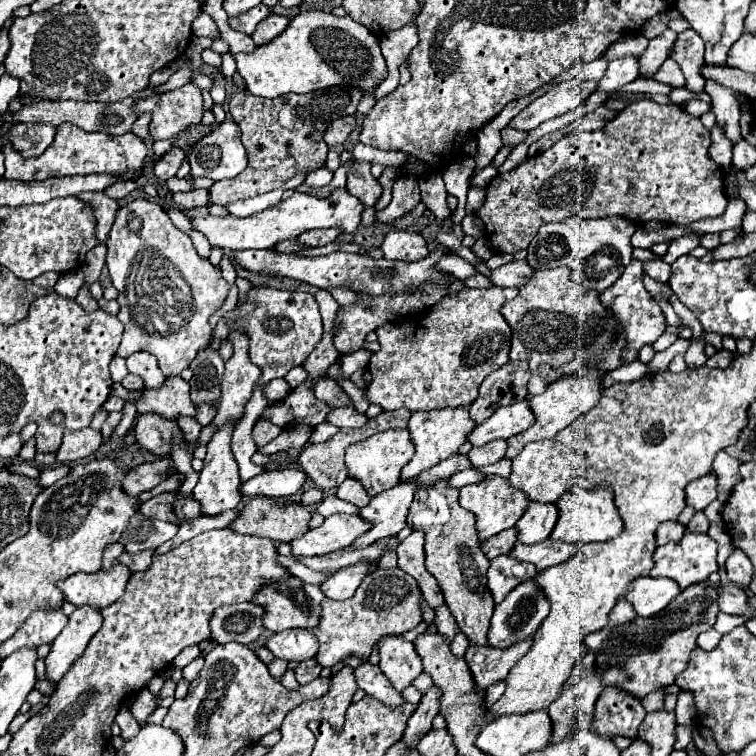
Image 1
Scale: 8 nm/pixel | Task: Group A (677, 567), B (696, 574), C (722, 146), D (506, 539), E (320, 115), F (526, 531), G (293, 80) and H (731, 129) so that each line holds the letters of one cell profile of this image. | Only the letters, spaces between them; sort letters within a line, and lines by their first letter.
A B
C
D
E
F
G
H

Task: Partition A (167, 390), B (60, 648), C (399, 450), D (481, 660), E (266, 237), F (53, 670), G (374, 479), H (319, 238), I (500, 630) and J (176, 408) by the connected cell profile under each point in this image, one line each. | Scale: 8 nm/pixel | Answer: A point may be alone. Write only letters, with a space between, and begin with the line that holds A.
A J
B F
C G
D
E
H
I

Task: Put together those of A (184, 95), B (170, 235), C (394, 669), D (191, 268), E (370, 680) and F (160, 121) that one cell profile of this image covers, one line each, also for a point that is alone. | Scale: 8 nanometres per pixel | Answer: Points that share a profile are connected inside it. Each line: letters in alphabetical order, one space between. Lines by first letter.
A F
B D
C
E

